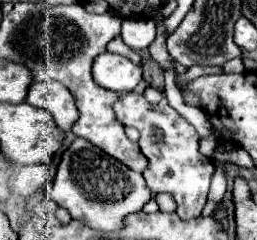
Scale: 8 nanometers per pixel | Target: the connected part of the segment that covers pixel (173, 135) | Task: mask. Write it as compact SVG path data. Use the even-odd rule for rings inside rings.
M134 91L120 97L114 103L114 111L116 111L116 117L122 125L130 125L130 127L136 127L140 131L138 145L150 161L150 165L144 173L144 179L146 179L150 191L154 195L158 195L158 193L172 195L176 205L178 205L176 213L180 219L198 217L202 207L206 205L210 179L214 175L214 161L204 157L198 151L200 135L196 133L196 129L172 107L152 107L144 99L144 95L134 93ZM154 129L162 131L162 139L158 139L154 135Z

